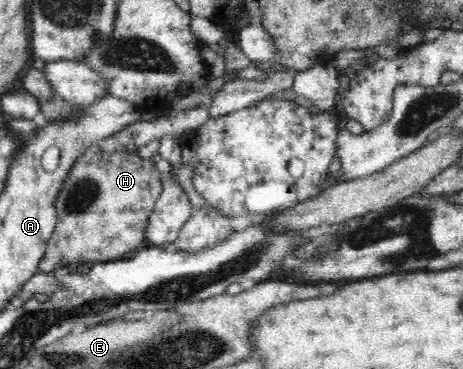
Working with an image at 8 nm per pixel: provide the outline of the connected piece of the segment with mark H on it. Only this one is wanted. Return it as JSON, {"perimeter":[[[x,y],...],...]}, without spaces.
{"perimeter":[[[97,144],[88,147],[68,171],[68,177],[56,197],[54,206],[56,206],[57,224],[48,240],[46,255],[38,264],[38,272],[52,273],[55,269],[70,264],[117,260],[143,247],[146,244],[147,219],[162,189],[161,173],[158,168],[149,159],[140,158],[138,151],[104,153]]]}

